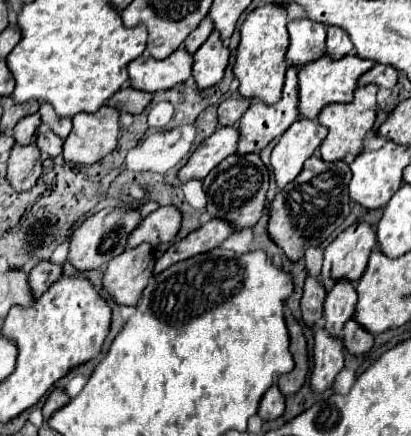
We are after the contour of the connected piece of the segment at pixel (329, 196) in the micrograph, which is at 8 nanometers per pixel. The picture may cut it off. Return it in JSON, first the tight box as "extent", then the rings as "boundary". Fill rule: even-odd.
{"extent":[270,156,350,260],"boundary":[[[312,156],[306,160],[300,176],[278,190],[270,204],[270,238],[284,250],[290,260],[300,260],[308,246],[320,246],[350,214],[350,166],[344,160],[322,162],[322,158]]]}

